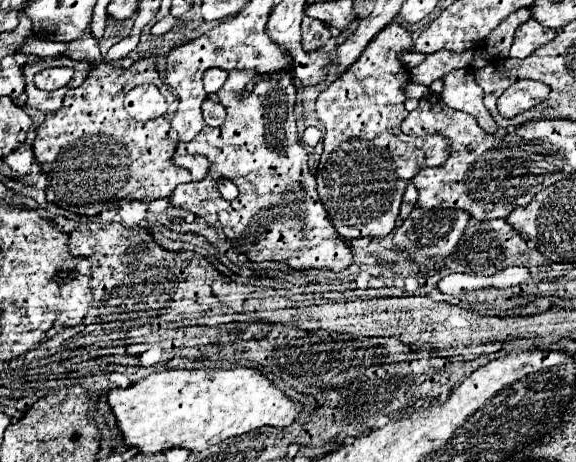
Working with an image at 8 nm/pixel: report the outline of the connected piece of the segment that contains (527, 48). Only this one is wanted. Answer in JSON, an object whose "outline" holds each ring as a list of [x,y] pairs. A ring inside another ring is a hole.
{"outline":[[[529,20],[515,32],[515,42],[511,46],[513,58],[527,58],[531,52],[541,48],[543,44],[549,44],[557,36],[557,30],[543,28],[537,20]]]}

